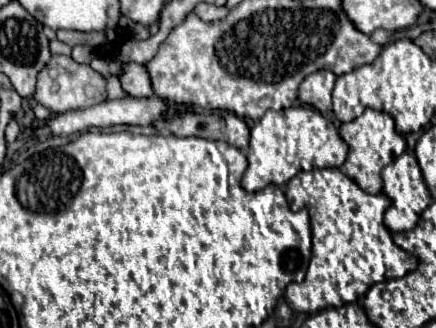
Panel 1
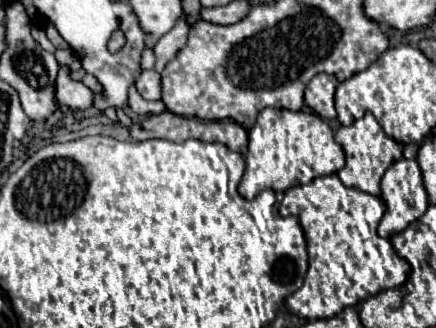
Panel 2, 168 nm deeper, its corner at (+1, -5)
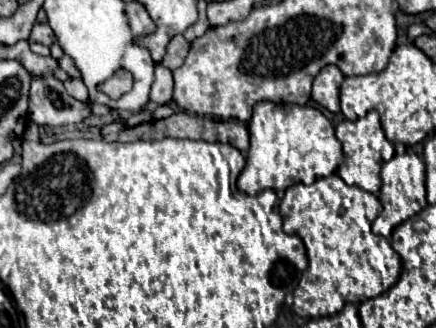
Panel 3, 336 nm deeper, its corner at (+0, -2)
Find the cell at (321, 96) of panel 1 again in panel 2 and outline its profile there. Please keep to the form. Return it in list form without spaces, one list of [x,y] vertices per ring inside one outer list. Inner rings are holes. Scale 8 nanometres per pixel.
[[[317,74],[311,78],[305,90],[305,104],[319,114],[321,118],[335,118],[335,106],[333,106],[333,94],[339,80],[331,74]]]

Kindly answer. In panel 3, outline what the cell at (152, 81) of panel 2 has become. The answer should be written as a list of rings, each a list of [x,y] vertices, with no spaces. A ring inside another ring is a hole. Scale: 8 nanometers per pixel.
[[[156,65],[156,79],[152,83],[152,91],[150,91],[150,101],[164,105],[172,101],[172,87],[174,87],[174,79],[172,79],[172,71],[166,69],[164,65]]]

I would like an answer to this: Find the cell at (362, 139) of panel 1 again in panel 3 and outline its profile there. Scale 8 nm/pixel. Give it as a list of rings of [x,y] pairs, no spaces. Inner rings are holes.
[[[370,111],[364,119],[358,121],[342,121],[336,125],[336,137],[344,149],[344,161],[338,167],[338,175],[348,185],[356,185],[372,195],[380,191],[380,167],[395,155],[395,147],[386,137],[380,125],[380,117],[376,111]]]

